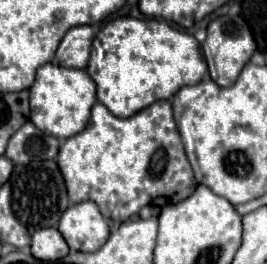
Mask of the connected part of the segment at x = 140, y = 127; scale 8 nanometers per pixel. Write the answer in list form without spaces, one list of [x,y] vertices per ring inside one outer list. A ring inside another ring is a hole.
[[[169,100],[155,102],[131,118],[117,118],[97,102],[87,128],[59,148],[57,164],[72,204],[93,200],[105,218],[117,222],[133,218],[147,204],[181,202],[197,186]]]

